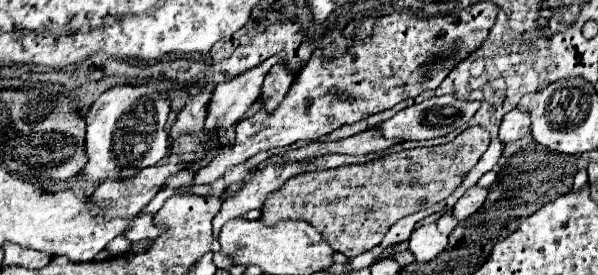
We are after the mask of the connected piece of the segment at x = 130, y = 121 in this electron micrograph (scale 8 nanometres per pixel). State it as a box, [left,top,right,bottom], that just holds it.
[79,86,167,182]

